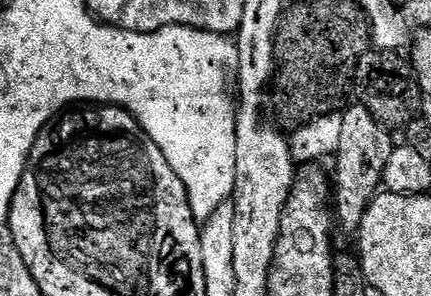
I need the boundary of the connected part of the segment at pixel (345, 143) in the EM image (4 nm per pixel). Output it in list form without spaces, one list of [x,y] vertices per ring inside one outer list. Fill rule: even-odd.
[[[350,105],[341,111],[340,144],[336,151],[338,167],[335,168],[334,174],[332,170],[332,178],[336,183],[336,189],[332,194],[332,210],[336,215],[337,225],[339,222],[344,229],[356,232],[362,223],[368,204],[383,185],[382,173],[388,158],[395,150],[396,142],[390,139],[391,131],[381,126],[363,106]],[[336,213],[338,213],[338,218]]]

